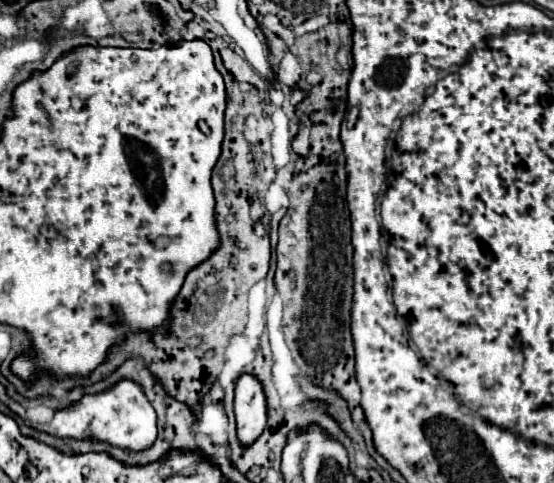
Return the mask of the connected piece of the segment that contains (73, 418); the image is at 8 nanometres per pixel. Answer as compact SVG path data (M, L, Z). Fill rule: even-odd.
M120 380L98 394L84 394L78 402L56 410L54 418L48 424L34 424L34 428L54 436L92 436L96 440L104 440L120 448L144 450L156 440L156 412L136 380Z

